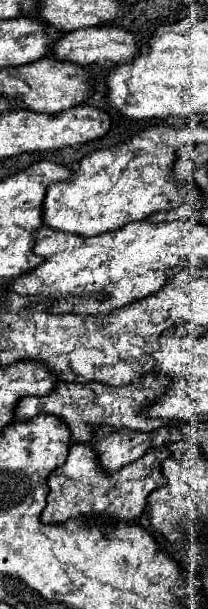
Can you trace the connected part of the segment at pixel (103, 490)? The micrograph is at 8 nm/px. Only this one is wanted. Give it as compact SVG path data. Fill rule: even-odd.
M77 443L69 449L67 461L57 467L49 479L49 495L47 507L43 511L43 523L63 523L71 517L103 517L117 521L133 521L143 515L147 505L147 495L151 491L163 487L167 481L161 471L163 459L170 456L165 448L149 449L141 459L117 469L113 475L107 473L99 463L97 455L89 445Z

